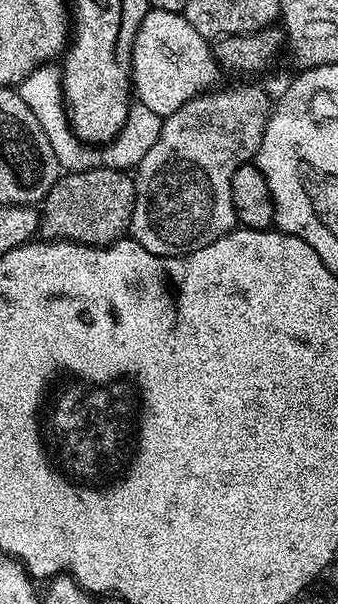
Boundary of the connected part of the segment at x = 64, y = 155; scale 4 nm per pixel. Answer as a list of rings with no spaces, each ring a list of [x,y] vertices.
[[[44,65],[37,68],[29,77],[18,84],[19,96],[33,109],[33,117],[41,121],[41,129],[45,129],[45,137],[49,137],[49,145],[53,145],[53,153],[57,157],[60,168],[64,172],[87,171],[90,167],[112,167],[118,171],[130,172],[139,166],[139,162],[153,149],[157,137],[163,128],[163,119],[157,113],[145,109],[141,102],[132,102],[127,120],[115,134],[110,143],[103,146],[88,145],[71,130],[67,117],[67,109],[63,102],[63,80],[54,66]]]

